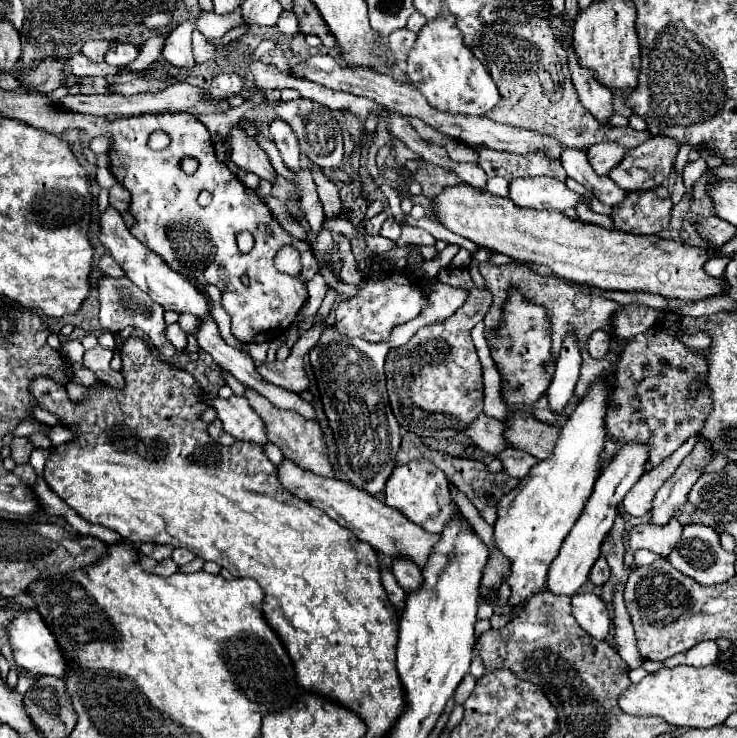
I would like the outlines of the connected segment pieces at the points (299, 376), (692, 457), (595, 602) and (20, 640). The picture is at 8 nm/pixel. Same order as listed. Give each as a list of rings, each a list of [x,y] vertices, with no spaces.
[[[323,319],[305,332],[291,348],[291,354],[287,360],[283,360],[283,362],[275,360],[275,362],[265,362],[265,364],[257,366],[261,376],[265,380],[269,380],[271,384],[287,388],[287,390],[297,392],[297,394],[309,390],[309,378],[307,378],[303,368],[304,358],[307,352],[317,344],[325,327],[326,323]]]
[[[697,436],[697,444],[691,454],[679,464],[675,474],[657,490],[657,496],[653,498],[653,508],[649,510],[649,524],[665,526],[671,518],[675,518],[675,514],[687,502],[691,486],[701,476],[697,468],[705,464],[705,456],[709,456],[709,452],[713,452],[713,448],[709,448],[709,440],[705,440],[705,436]]]
[[[591,592],[577,594],[571,598],[571,606],[577,624],[587,634],[591,634],[595,640],[607,640],[611,630],[611,616],[601,598],[597,598]]]
[[[35,610],[31,612],[21,612],[9,626],[9,638],[13,646],[13,656],[19,668],[29,670],[31,674],[39,676],[55,676],[55,678],[65,678],[65,668],[69,668],[69,660],[65,660],[65,654],[61,652],[61,646],[57,644],[53,632],[49,632],[49,626],[37,614]]]

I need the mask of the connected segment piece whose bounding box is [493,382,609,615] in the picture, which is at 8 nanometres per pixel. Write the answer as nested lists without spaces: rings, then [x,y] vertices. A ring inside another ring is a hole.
[[[595,382],[591,392],[571,410],[569,420],[561,428],[561,436],[553,456],[531,468],[513,492],[497,502],[497,524],[493,526],[493,544],[509,560],[511,572],[505,582],[511,588],[507,605],[496,607],[494,614],[508,615],[513,606],[523,604],[531,594],[539,592],[547,582],[547,570],[559,548],[581,514],[581,508],[593,492],[599,476],[599,454],[603,452],[605,408],[609,402],[609,384]]]

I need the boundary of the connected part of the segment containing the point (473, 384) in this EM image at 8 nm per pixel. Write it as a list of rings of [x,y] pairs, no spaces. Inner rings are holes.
[[[443,268],[437,280],[467,290],[465,302],[445,322],[421,328],[405,346],[391,348],[385,360],[393,414],[405,432],[415,432],[421,438],[451,438],[461,434],[477,420],[483,408],[483,368],[471,340],[471,328],[485,318],[493,296],[471,280],[467,268]]]

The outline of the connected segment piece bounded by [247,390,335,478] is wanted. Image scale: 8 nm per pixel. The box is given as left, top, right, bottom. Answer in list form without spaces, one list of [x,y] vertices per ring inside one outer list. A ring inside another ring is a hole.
[[[247,390],[247,400],[249,400],[251,408],[263,418],[263,422],[267,426],[267,438],[269,438],[269,442],[273,442],[275,446],[279,446],[285,458],[295,460],[295,464],[299,468],[307,468],[309,472],[313,472],[317,476],[335,478],[335,470],[333,470],[331,460],[327,456],[327,446],[325,446],[323,430],[321,430],[321,426],[315,420],[307,420],[307,418],[299,416],[297,412],[275,408],[267,398],[259,396],[253,390]]]

